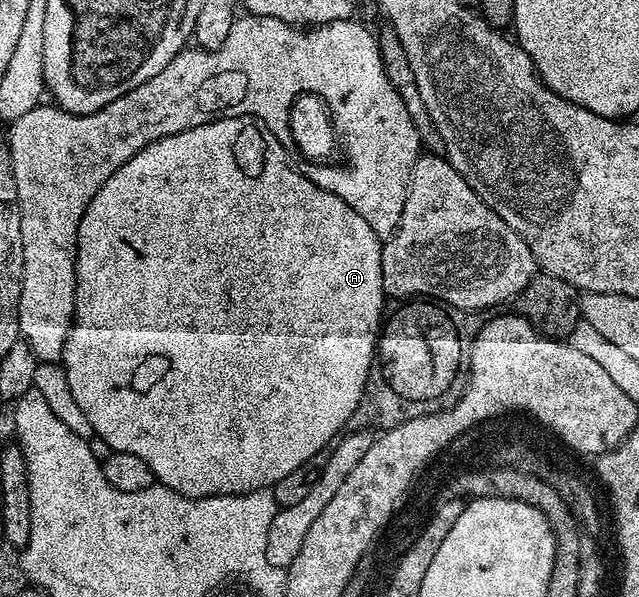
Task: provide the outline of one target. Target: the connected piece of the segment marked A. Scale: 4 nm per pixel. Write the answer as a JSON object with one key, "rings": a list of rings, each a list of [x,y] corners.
{"rings":[[[253,115],[215,119],[206,125],[194,125],[194,129],[186,129],[182,133],[162,137],[158,141],[146,145],[138,153],[134,153],[134,157],[130,157],[130,161],[126,161],[126,165],[117,169],[110,177],[110,181],[106,181],[106,185],[102,185],[102,189],[98,189],[98,193],[94,193],[94,201],[90,201],[90,205],[86,205],[86,213],[82,213],[82,221],[78,221],[76,312],[72,318],[72,328],[66,337],[62,360],[71,396],[74,397],[75,403],[83,413],[86,413],[86,418],[92,426],[92,435],[95,438],[100,438],[112,451],[125,451],[126,453],[134,453],[134,457],[142,457],[142,461],[146,461],[146,465],[150,465],[152,478],[159,486],[180,491],[191,499],[205,499],[215,495],[245,495],[251,491],[272,489],[287,474],[294,473],[299,467],[312,462],[313,457],[321,454],[349,426],[349,424],[347,425],[348,418],[352,419],[357,414],[363,389],[367,385],[368,375],[373,368],[377,338],[381,334],[382,320],[386,315],[386,306],[384,307],[386,296],[382,285],[381,236],[376,235],[374,229],[370,229],[370,225],[366,225],[366,221],[361,215],[346,201],[342,201],[342,197],[314,185],[306,178],[303,170],[296,168],[295,171],[292,167],[295,166],[293,160],[288,157],[288,151],[260,119],[255,119]]]}

